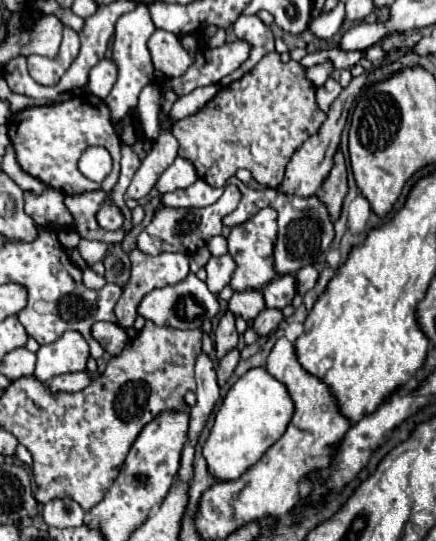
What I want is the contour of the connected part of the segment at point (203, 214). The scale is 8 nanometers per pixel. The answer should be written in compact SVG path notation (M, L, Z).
M226 185L222 197L208 205L208 207L200 207L200 209L174 209L174 207L162 207L148 227L142 229L142 233L138 235L138 249L146 255L156 255L156 253L194 253L198 247L206 245L208 239L212 239L214 235L220 235L222 231L222 217L228 215L230 211L236 209L240 201L240 191L236 185Z

